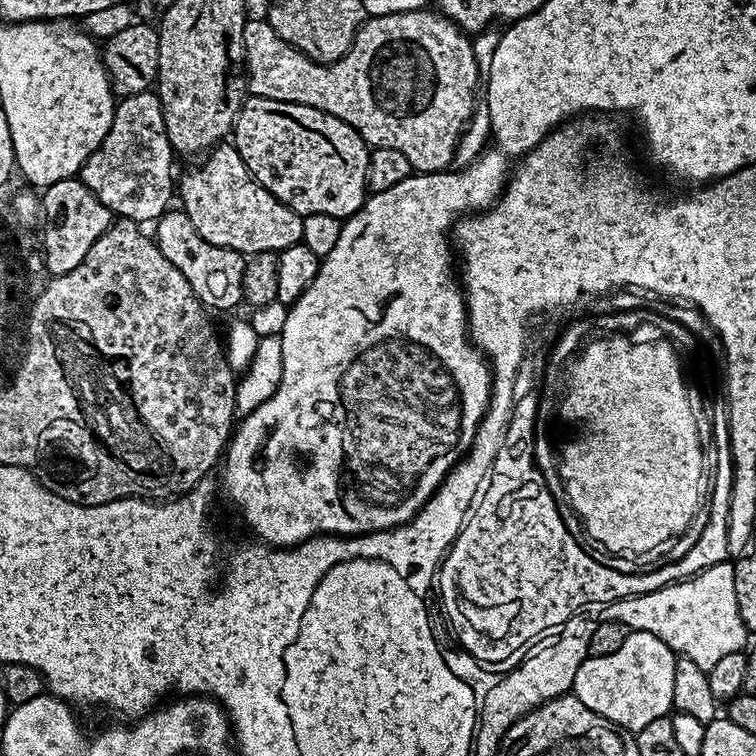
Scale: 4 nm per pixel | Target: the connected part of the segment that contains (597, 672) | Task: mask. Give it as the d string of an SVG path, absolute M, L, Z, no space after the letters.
M629 631L626 642L614 650L614 654L602 654L601 656L588 656L580 660L578 670L574 672L571 695L582 702L594 714L606 718L615 728L619 728L628 734L635 734L642 730L654 718L662 718L673 711L672 699L674 698L674 674L676 673L677 655L672 651L662 638L654 638L649 632Z

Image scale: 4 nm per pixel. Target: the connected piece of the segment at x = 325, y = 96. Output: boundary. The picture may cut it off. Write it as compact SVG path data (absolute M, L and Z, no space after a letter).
M421 10L386 14L385 16L368 16L358 30L358 34L354 38L350 50L346 50L346 54L342 58L338 58L338 62L334 62L333 64L319 64L318 62L314 62L310 58L306 58L306 54L302 54L294 46L282 42L282 38L278 38L278 34L274 34L274 26L270 26L267 19L245 19L244 67L248 74L248 92L254 96L274 98L278 102L294 102L302 106L310 106L314 110L322 110L326 114L334 114L334 118L342 118L342 122L354 126L354 130L358 130L361 138L372 148L391 146L393 150L402 150L402 154L406 154L406 158L410 158L410 162L416 172L445 171L455 161L456 147L460 145L460 136L464 133L465 128L467 128L468 121L471 120L473 112L477 111L476 87L479 84L481 87L482 69L479 62L476 61L476 49L473 41L470 39L469 33L463 32L449 16L443 16L439 10L430 11Z

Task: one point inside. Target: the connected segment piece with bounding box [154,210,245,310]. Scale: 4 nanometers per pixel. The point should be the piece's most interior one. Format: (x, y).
(215, 273)

